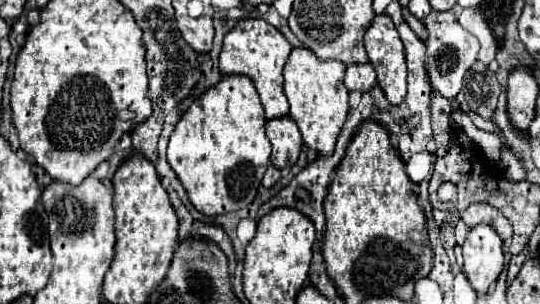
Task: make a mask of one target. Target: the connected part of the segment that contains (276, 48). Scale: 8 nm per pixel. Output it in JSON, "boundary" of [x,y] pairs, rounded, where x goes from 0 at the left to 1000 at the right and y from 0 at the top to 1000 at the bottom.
{"boundary":[[[444,63],[415,122],[407,168],[407,234],[419,247],[459,247],[481,313],[493,391],[533,378],[533,326],[522,293],[522,220],[533,201],[541,148],[489,63]]]}

